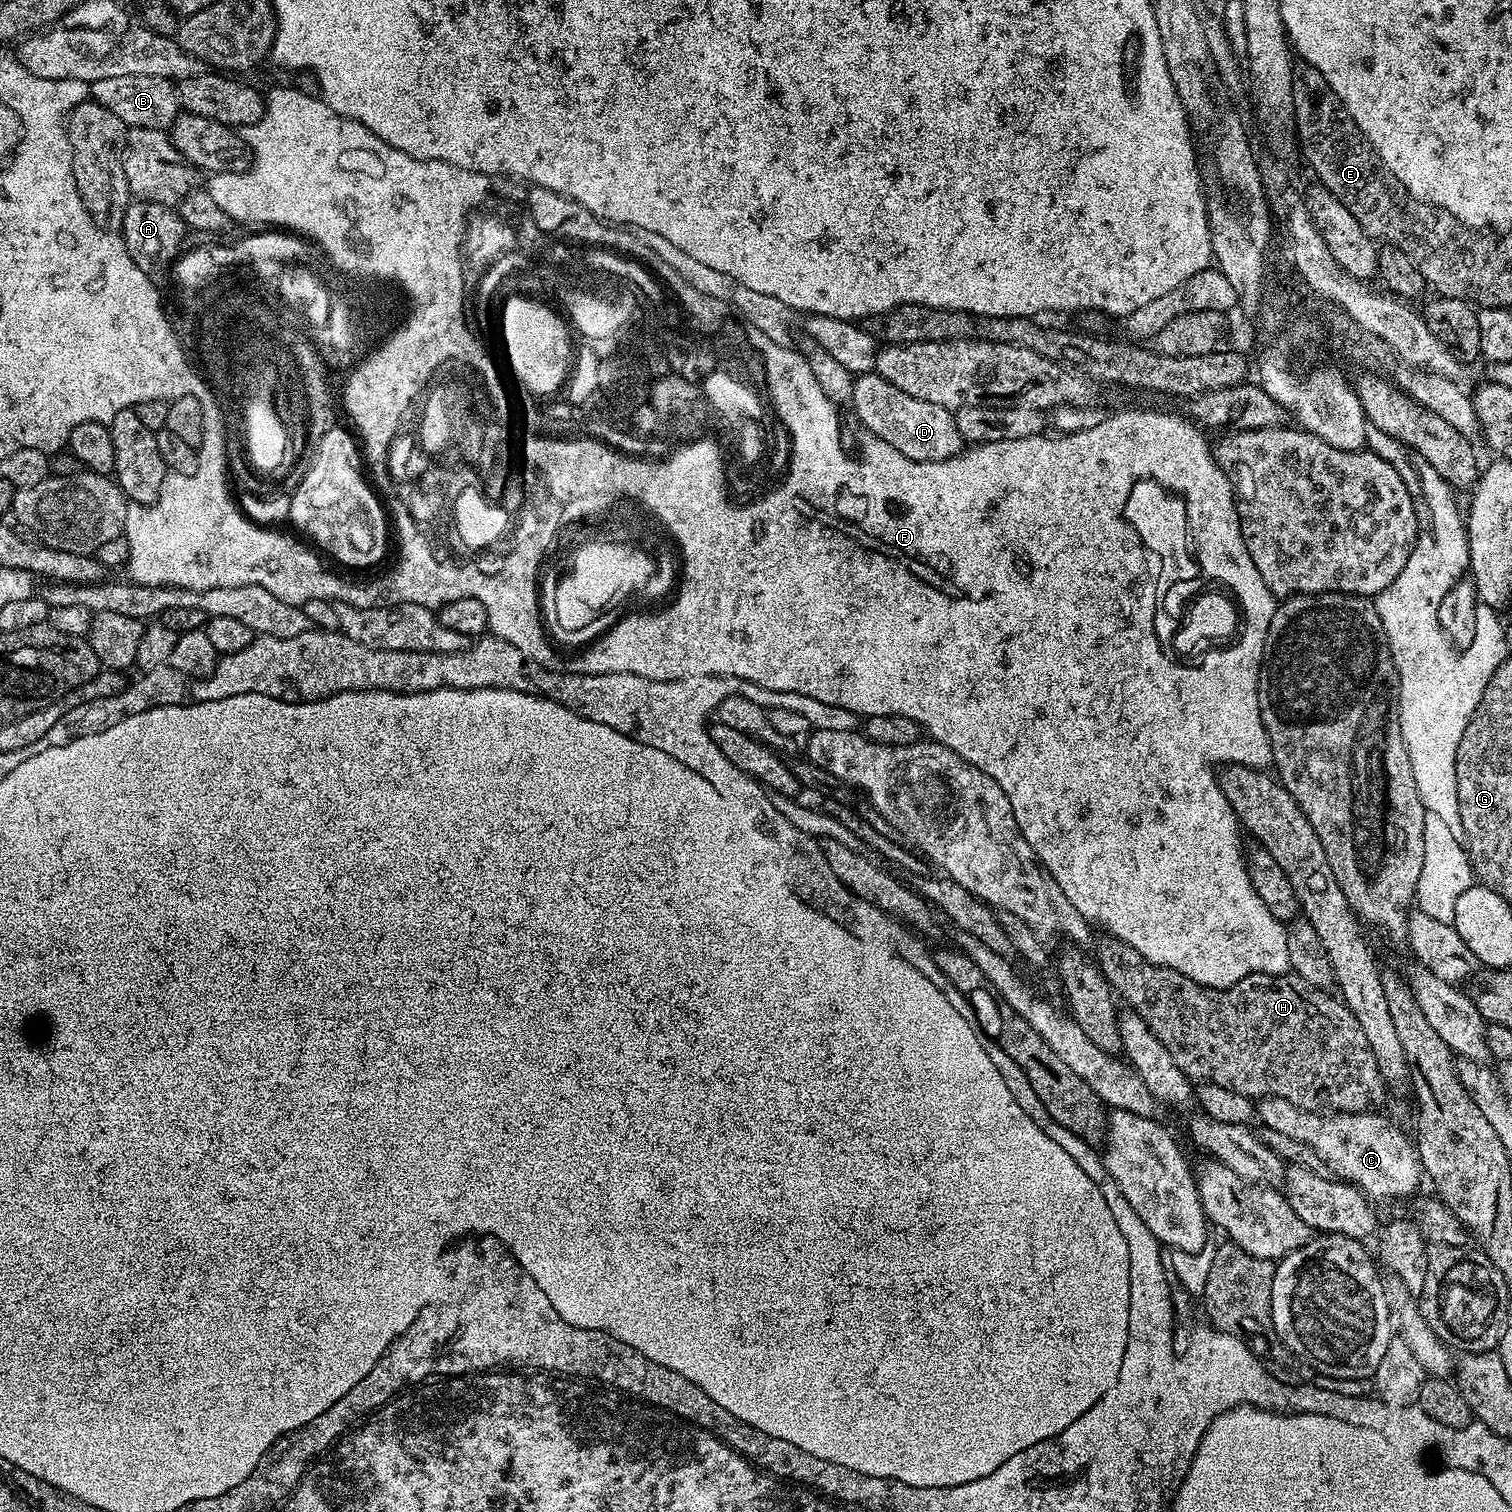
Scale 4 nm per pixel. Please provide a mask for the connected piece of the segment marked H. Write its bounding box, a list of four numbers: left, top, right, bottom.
[1094,938,1386,1114]

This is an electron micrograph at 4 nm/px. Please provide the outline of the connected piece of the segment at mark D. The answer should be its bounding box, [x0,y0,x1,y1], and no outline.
[850,372,966,462]

